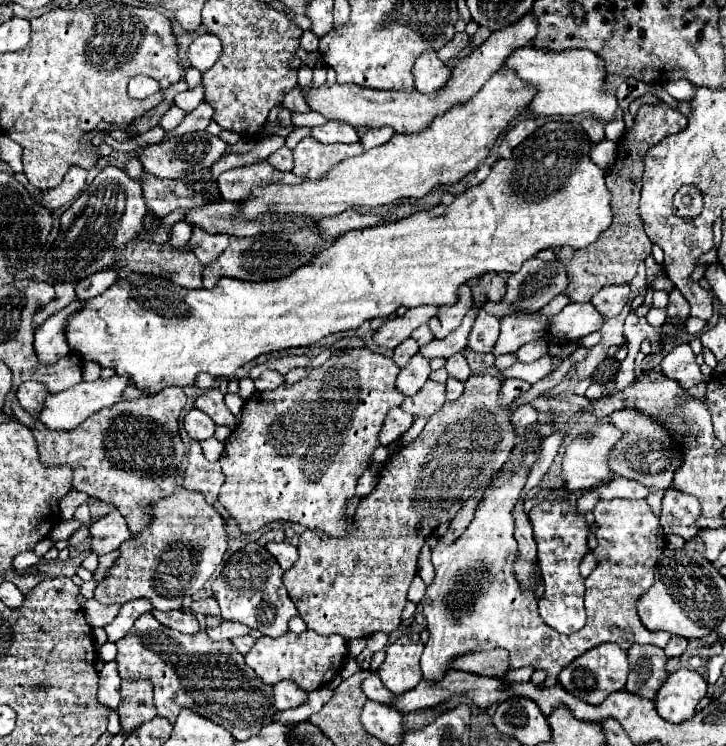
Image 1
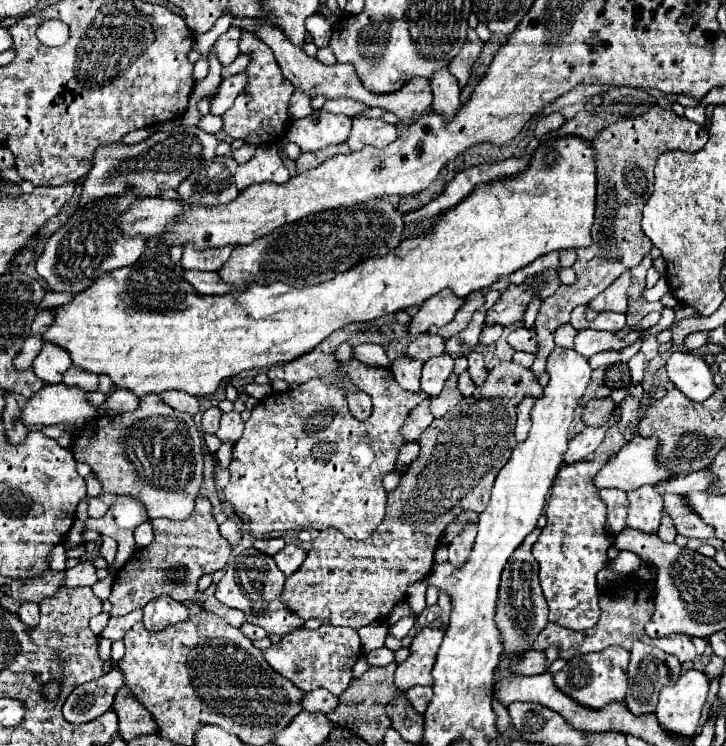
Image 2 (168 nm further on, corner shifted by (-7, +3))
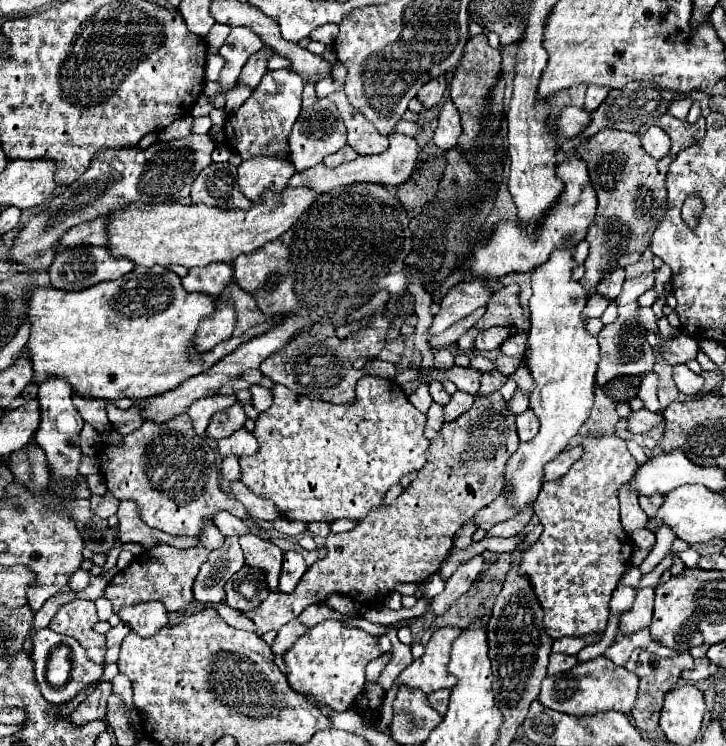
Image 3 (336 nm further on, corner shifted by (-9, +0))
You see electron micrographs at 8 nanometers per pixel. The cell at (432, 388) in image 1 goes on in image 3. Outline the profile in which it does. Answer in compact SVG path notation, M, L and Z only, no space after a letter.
M457 390L457 392L451 396L449 404L443 406L443 418L445 418L445 422L451 422L451 420L459 418L463 412L467 412L467 410L471 408L473 400L475 400L475 396Z

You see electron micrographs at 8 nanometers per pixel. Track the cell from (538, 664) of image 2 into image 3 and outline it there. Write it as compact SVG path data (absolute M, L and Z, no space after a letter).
M551 654L547 674L559 674L559 672L565 672L565 670L573 668L575 664L579 664L575 656L567 656L567 654Z

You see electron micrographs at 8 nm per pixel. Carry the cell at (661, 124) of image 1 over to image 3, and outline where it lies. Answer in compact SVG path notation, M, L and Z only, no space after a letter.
M665 114L657 118L655 124L663 128L671 138L671 150L661 160L651 158L641 148L641 134L621 132L613 128L601 130L577 148L577 156L587 162L589 178L599 200L597 218L593 220L593 226L589 226L585 238L589 242L589 256L585 260L585 276L581 278L581 284L585 286L587 296L597 292L597 286L605 272L619 266L619 258L637 258L639 262L641 254L651 242L657 220L665 212L665 174L669 164L681 150L685 150L685 146L693 146L693 142L699 142L699 138L705 138L705 118L689 124Z

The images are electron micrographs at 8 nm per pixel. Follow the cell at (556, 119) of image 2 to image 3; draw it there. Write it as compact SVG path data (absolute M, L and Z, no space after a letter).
M565 106L563 112L559 114L557 122L555 122L555 134L565 136L565 138L573 138L587 128L589 118L591 118L589 112L585 112L583 108Z

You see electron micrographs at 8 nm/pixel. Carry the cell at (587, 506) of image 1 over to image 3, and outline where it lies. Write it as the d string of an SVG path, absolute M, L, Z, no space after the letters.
M621 488L619 490L619 504L621 504L621 526L625 534L633 534L639 528L647 526L647 514L639 506L639 498L633 490Z

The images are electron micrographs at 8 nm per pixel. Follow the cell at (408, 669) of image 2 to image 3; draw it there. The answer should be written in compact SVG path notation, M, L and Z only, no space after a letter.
M443 626L443 628L437 628L437 630L433 632L433 636L429 638L429 642L425 644L425 654L423 654L421 658L413 660L413 664L411 664L411 666L407 666L407 668L399 674L399 678L393 682L393 686L387 690L385 708L381 710L381 722L377 722L377 724L375 724L375 728L385 730L385 728L388 728L390 725L393 718L393 700L395 700L397 690L399 690L401 686L407 686L407 688L417 688L417 684L419 684L419 690L421 690L421 692L431 694L431 692L435 692L435 690L441 690L441 688L453 688L453 686L457 684L455 676L451 676L451 674L447 672L447 662L449 662L451 642L453 642L459 634L461 634L461 628L455 628L455 626Z

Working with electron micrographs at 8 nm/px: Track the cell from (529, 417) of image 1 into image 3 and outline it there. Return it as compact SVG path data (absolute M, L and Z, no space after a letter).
M525 410L523 414L517 416L517 434L519 434L519 440L531 440L539 430L539 422L537 422L537 416L533 414L533 410Z

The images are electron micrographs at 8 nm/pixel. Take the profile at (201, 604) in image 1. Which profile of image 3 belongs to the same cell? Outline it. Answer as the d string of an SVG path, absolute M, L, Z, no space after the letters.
M221 602L221 606L215 606L215 610L217 610L217 614L219 614L229 626L239 628L239 630L251 630L251 632L255 632L255 624L253 624L243 612L233 610L231 606L227 606L227 604L223 604L223 602Z

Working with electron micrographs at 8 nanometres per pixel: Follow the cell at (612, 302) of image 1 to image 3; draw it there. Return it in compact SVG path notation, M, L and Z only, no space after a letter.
M615 268L613 272L605 274L605 278L599 282L597 286L597 294L609 298L609 300L615 300L623 288L623 282L625 282L625 270L623 268Z

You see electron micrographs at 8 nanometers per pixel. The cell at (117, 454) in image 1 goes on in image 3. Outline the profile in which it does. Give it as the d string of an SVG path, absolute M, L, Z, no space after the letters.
M179 414L177 418L171 418L169 422L163 422L161 426L153 422L143 422L143 426L129 436L123 436L121 444L115 446L101 446L97 450L101 472L105 478L105 484L109 492L117 500L133 500L141 506L143 514L141 518L157 530L163 530L173 536L199 536L201 532L201 520L215 516L217 510L229 510L237 518L247 518L247 510L241 502L235 498L229 498L219 488L219 476L215 466L215 452L211 446L199 438L191 426L191 420L187 414Z

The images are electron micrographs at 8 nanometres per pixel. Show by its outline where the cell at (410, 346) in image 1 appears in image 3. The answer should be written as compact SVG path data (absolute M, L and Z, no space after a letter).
M421 384L413 394L409 394L409 402L421 410L423 414L427 412L427 408L431 406L431 396L429 396L429 390L427 390L427 384Z

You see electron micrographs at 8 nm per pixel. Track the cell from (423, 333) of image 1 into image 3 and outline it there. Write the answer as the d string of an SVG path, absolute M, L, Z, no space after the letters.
M447 348L437 350L437 352L435 352L435 368L447 370L447 368L451 368L451 366L453 366L453 354L451 354Z

